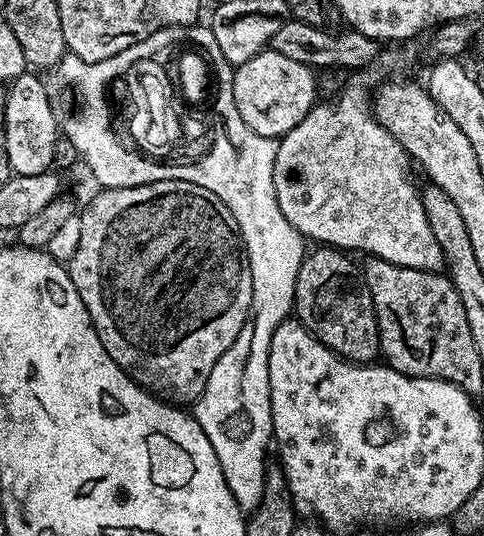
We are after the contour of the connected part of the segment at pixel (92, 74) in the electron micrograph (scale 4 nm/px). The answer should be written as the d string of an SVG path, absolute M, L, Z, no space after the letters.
M195 23L168 25L108 59L79 64L79 69L71 71L70 81L78 85L82 110L67 121L65 118L64 137L86 160L91 175L99 181L102 189L123 189L157 181L196 183L196 187L212 191L212 195L232 211L242 232L252 271L251 311L240 335L236 335L236 343L232 343L232 347L220 355L216 367L212 367L204 391L192 406L192 415L200 423L204 435L208 435L216 459L220 459L220 471L224 471L228 491L232 491L242 510L253 511L261 503L266 490L266 448L271 448L274 431L268 383L272 335L274 328L291 312L296 275L308 252L308 241L300 231L296 231L296 227L292 227L292 223L288 223L288 219L284 219L284 211L280 211L280 203L276 203L274 164L278 141L256 135L256 131L240 119L232 95L234 69L222 62L224 54L216 43L216 35L212 35L205 24Z

